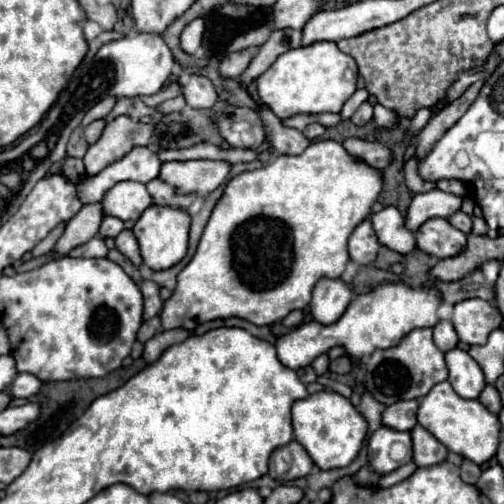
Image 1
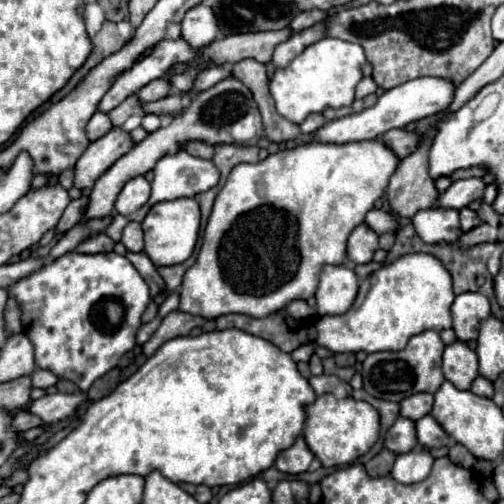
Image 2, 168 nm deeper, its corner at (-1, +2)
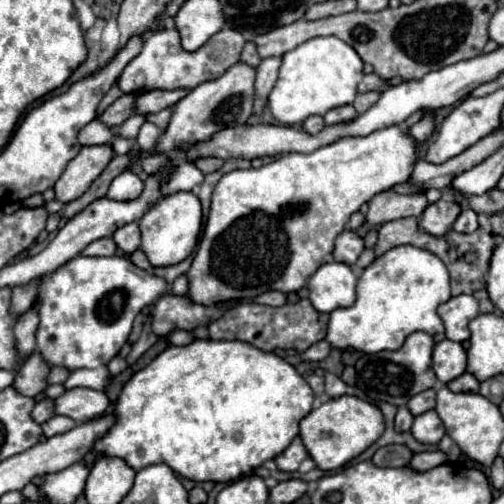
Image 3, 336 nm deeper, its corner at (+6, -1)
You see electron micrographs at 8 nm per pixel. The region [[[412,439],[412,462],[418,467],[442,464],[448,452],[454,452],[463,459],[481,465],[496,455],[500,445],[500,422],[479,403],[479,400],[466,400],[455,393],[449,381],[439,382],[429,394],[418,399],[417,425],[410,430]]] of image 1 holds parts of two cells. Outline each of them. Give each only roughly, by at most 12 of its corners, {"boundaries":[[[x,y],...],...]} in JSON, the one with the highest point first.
{"boundaries":[[[449,381],[418,399],[417,425],[478,465],[499,449],[498,415]],[[423,426],[410,430],[412,462],[418,467],[442,464],[448,451]]]}

